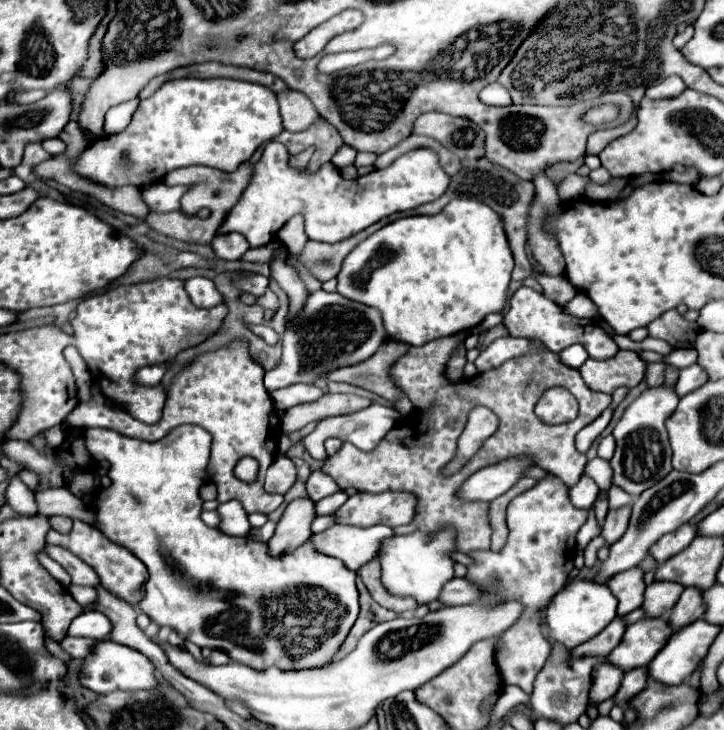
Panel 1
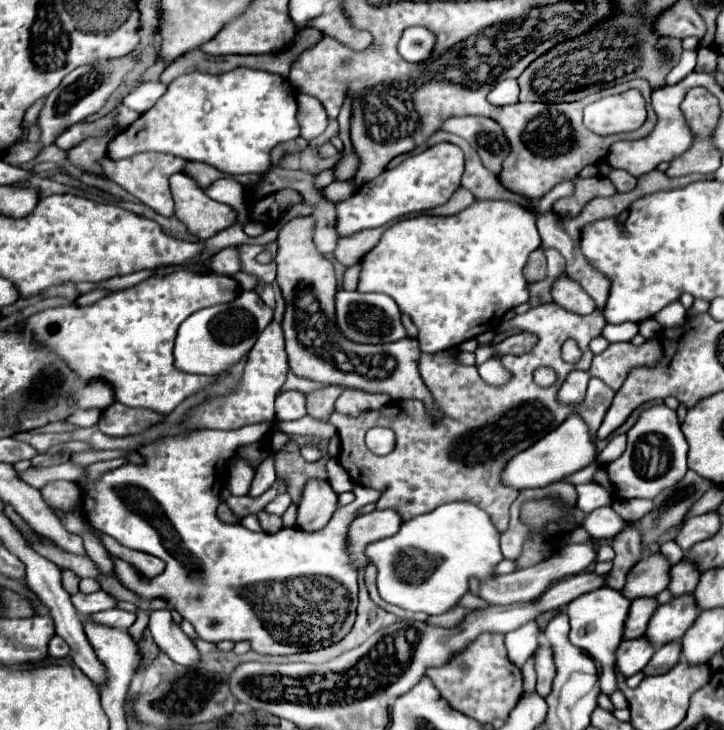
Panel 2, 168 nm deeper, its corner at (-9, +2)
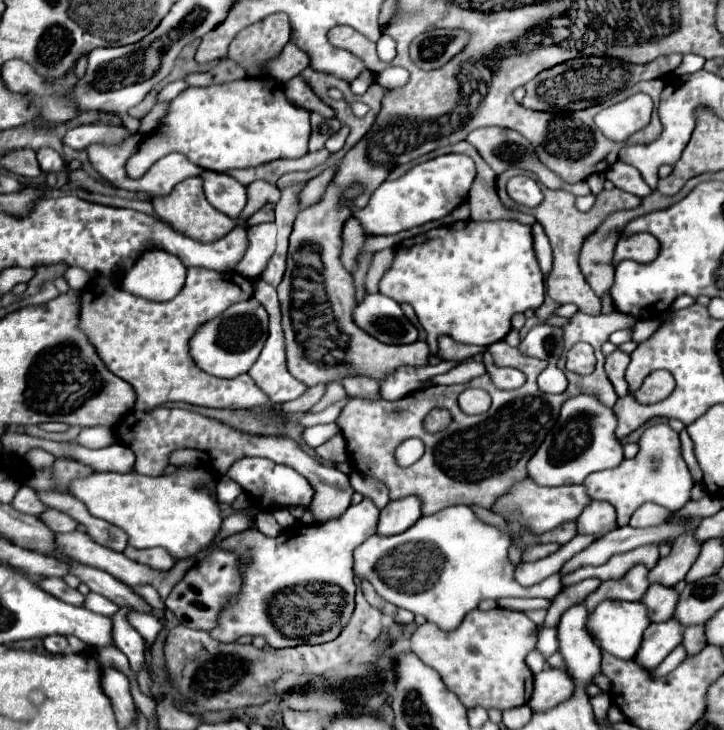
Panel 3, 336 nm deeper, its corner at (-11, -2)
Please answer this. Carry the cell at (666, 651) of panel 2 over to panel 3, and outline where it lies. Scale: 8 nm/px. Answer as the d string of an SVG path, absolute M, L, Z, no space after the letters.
M700 624L700 626L688 626L684 630L682 646L686 648L686 654L688 656L698 654L706 646L706 642L704 642L704 624Z

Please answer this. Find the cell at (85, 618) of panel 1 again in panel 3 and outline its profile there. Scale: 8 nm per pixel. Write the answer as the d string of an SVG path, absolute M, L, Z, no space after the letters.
M130 612L126 618L144 636L146 648L150 648L152 642L154 642L154 638L162 630L162 624L158 622L158 618L152 616L152 614L146 614L146 612Z

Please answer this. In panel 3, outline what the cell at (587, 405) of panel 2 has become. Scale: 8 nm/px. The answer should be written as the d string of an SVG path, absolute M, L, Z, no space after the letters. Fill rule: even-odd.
M616 310L610 314L588 316L584 312L576 312L568 318L568 324L562 326L564 330L564 348L570 350L576 342L588 342L596 354L596 370L590 376L580 376L568 372L564 368L564 360L558 360L556 366L564 370L568 378L568 388L562 394L544 394L536 386L536 376L548 366L544 360L526 358L516 348L508 346L504 340L492 344L492 356L496 366L512 366L526 374L526 384L518 390L498 390L494 388L488 376L474 378L468 382L468 388L482 388L492 396L492 406L478 416L468 416L458 406L458 394L466 386L430 386L424 390L416 390L400 400L386 402L386 400L348 400L344 410L340 412L336 424L346 438L348 458L352 468L364 476L374 476L382 484L386 484L390 492L390 500L400 500L406 496L416 496L422 500L424 516L436 514L438 510L452 506L452 504L468 504L468 506L482 506L490 510L496 504L500 494L508 494L516 482L526 478L526 462L538 450L540 442L544 442L546 434L556 424L560 416L560 406L576 396L576 394L592 394L604 406L612 408L618 400L606 372L604 372L604 354L600 346L608 340L608 336L622 328L632 328L636 318L628 314L618 314ZM442 406L450 410L452 424L442 434L426 434L422 428L424 416L434 408ZM408 438L420 438L426 446L424 456L408 468L398 466L394 458L394 450L400 442Z

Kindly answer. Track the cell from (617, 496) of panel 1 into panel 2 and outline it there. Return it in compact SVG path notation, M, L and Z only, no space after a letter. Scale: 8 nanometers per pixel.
M630 500L630 502L614 502L612 508L628 522L638 522L642 514L652 512L652 500Z

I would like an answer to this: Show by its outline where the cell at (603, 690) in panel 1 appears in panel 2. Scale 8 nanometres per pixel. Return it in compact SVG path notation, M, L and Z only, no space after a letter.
M646 636L624 640L616 652L616 666L628 678L640 672L650 662L654 652L656 652L656 646Z

